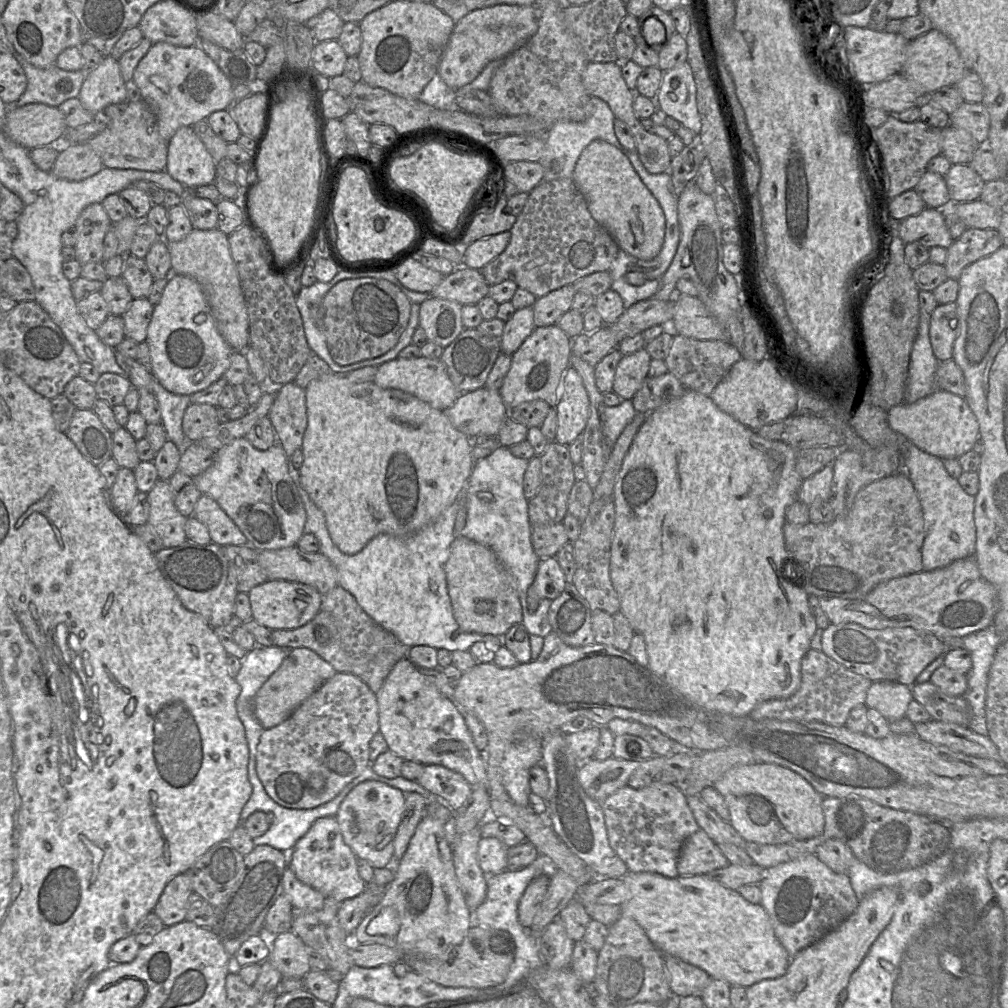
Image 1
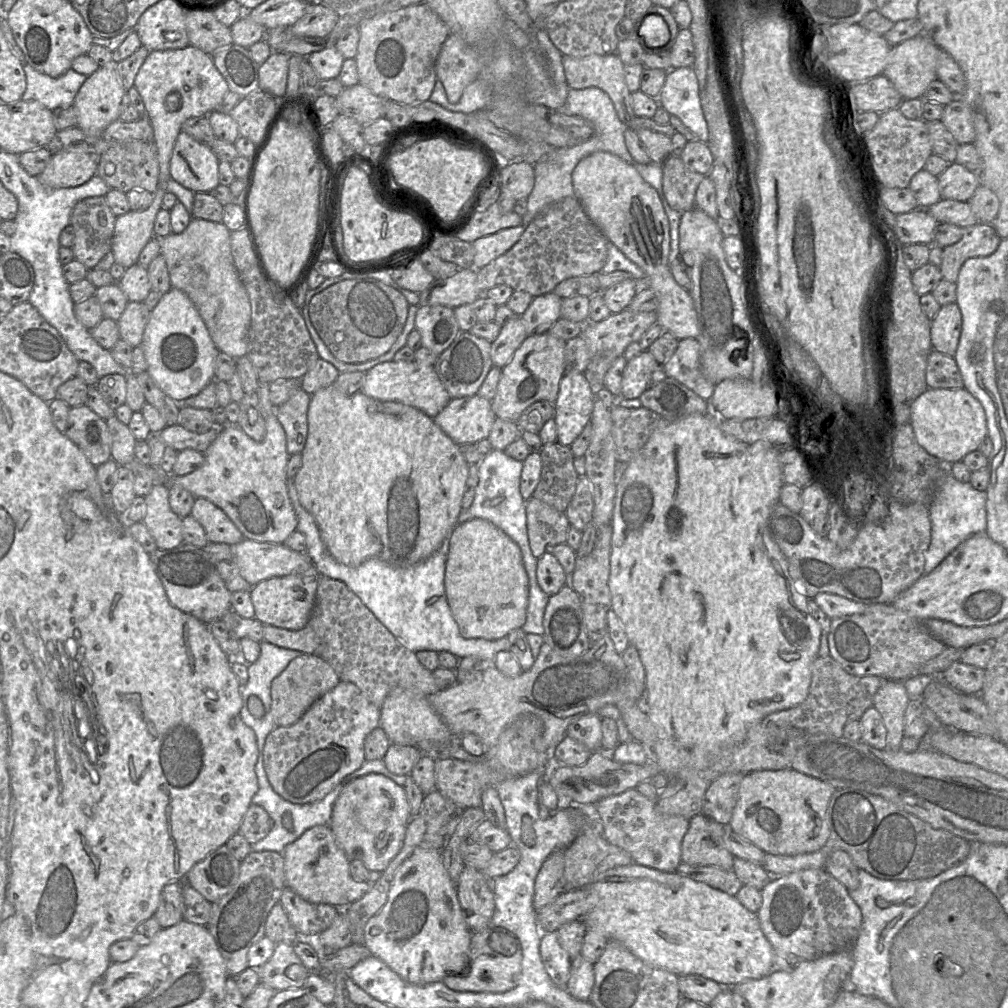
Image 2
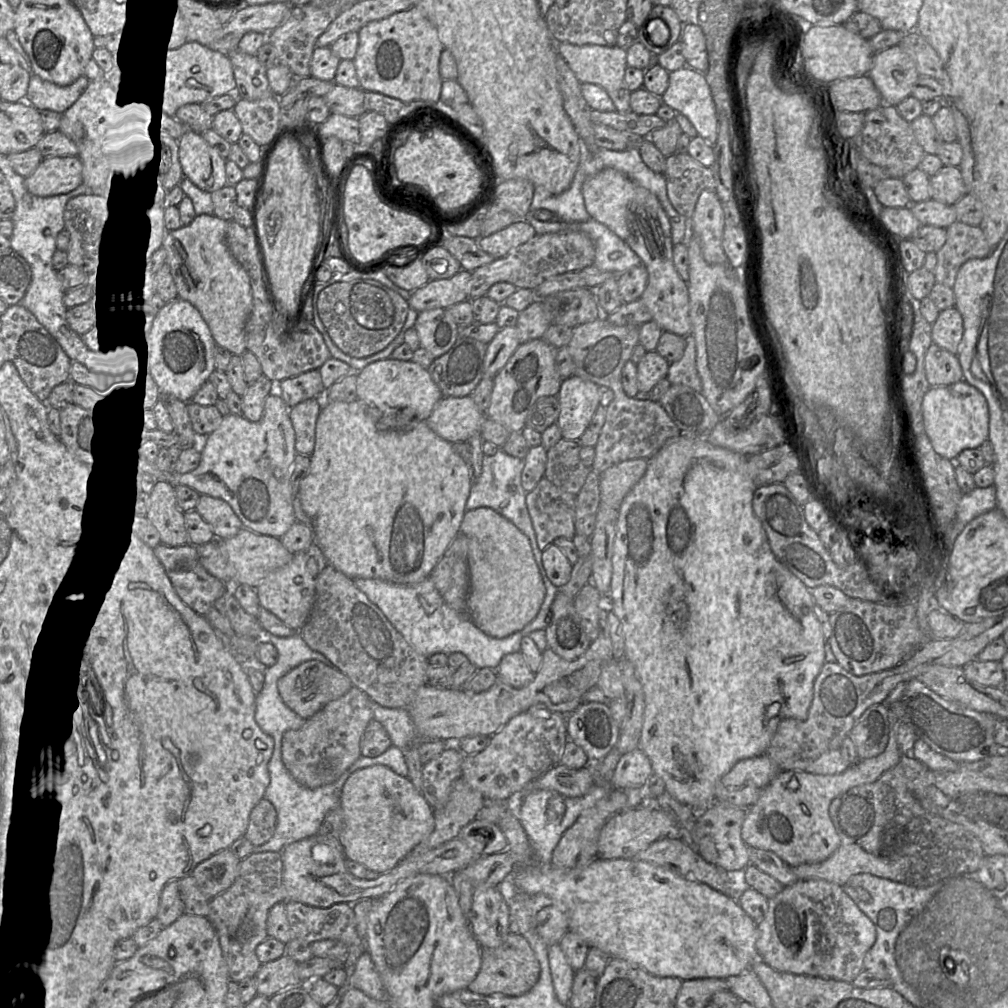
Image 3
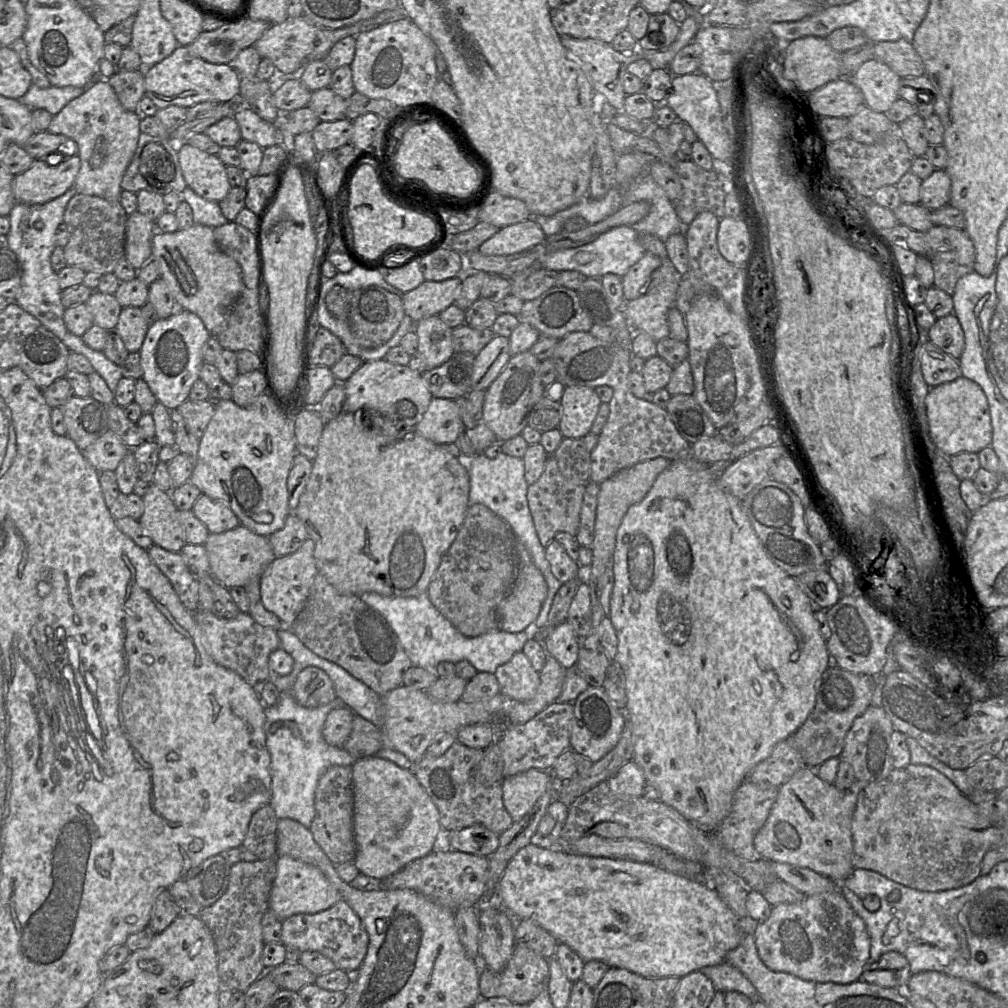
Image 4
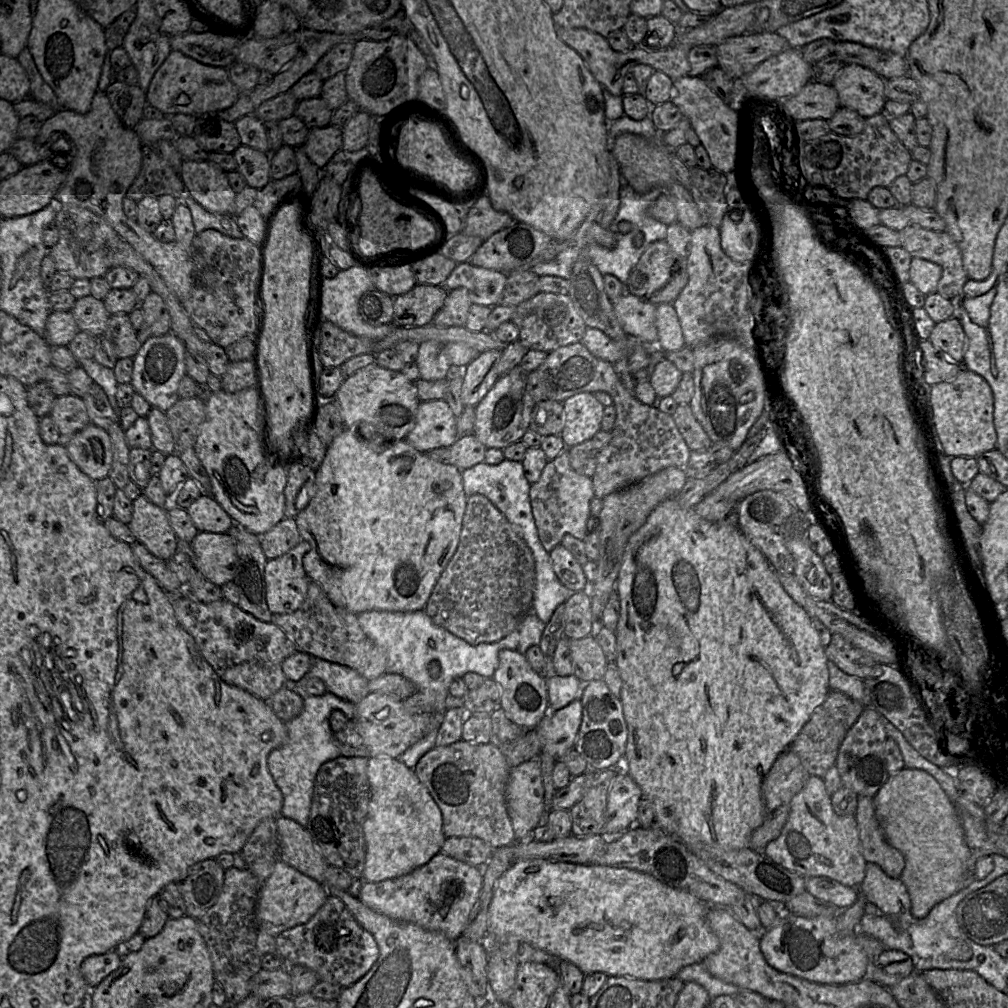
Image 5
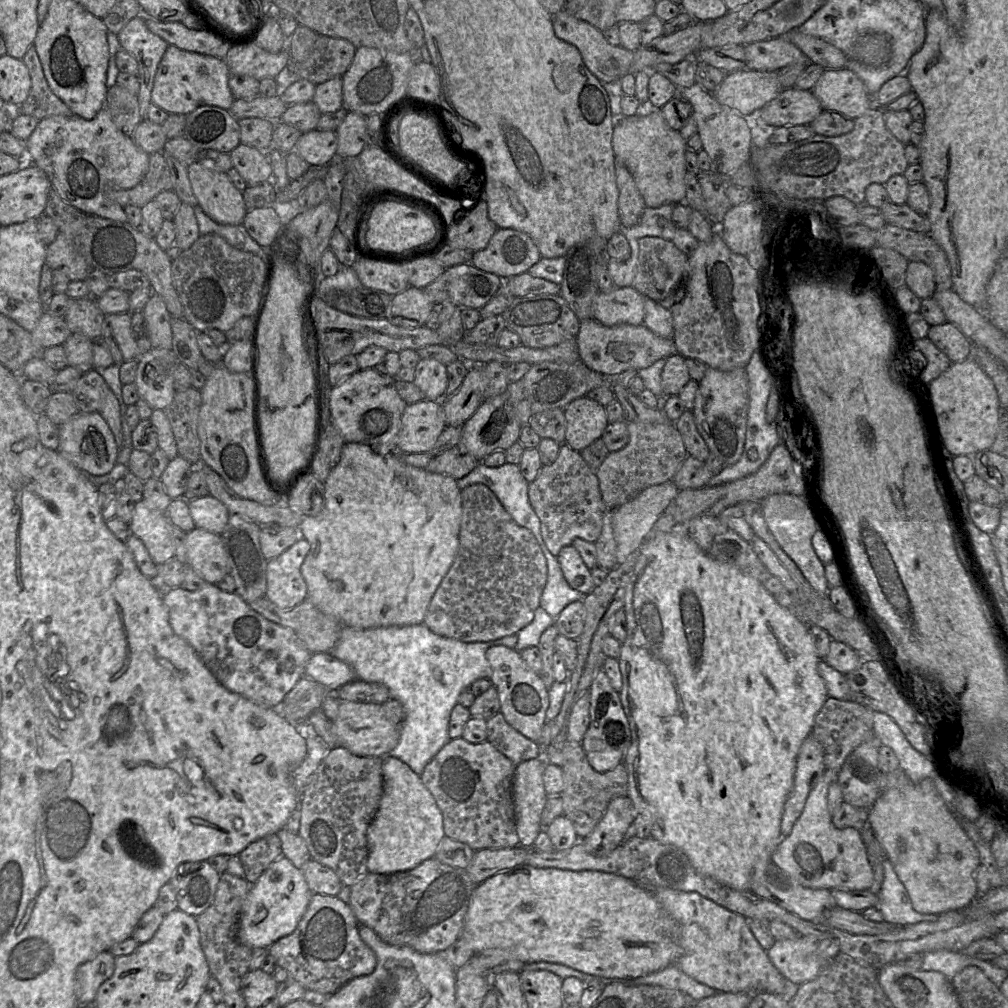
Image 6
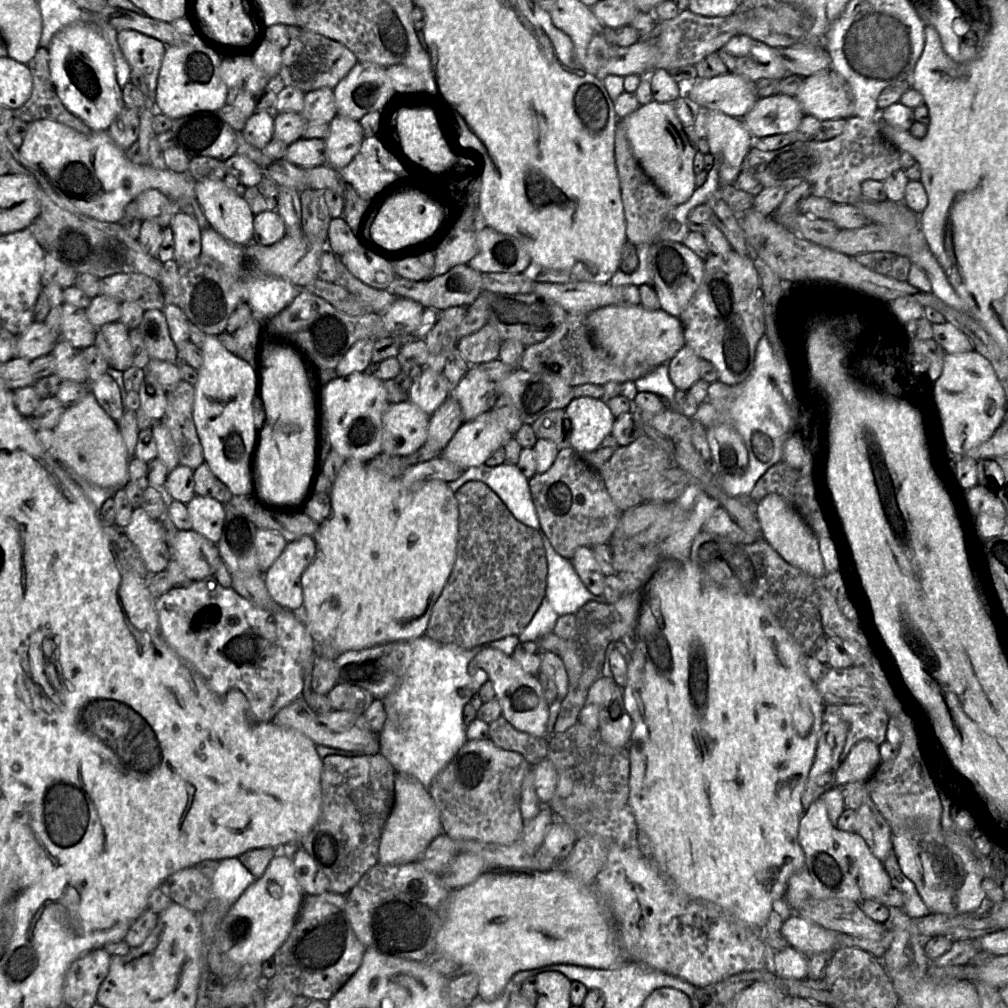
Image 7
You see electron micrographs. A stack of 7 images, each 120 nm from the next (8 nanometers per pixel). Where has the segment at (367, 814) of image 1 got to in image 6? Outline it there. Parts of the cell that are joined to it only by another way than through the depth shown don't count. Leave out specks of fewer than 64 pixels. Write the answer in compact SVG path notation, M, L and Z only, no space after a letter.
M383 757L382 778L382 794L366 832L367 869L376 874L408 871L435 856L445 836L442 813L420 776L398 758Z

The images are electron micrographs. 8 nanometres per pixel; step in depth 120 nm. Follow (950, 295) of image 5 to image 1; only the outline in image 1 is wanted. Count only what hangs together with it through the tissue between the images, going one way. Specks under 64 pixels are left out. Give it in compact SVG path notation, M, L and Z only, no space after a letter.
M967 228L947 249L945 268L948 278L958 280L967 266L993 254L1002 246L998 230Z

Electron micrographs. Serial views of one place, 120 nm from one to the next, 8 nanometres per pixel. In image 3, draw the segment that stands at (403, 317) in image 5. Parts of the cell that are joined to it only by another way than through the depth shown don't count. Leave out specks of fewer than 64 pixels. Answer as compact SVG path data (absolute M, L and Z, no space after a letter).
M461 269L448 279L429 280L411 292L408 304L417 312L435 308L447 309L468 299L471 272Z

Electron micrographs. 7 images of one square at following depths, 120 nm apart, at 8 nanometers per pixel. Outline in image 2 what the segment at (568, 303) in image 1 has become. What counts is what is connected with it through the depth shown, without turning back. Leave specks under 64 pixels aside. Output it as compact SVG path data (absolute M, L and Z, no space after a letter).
M553 291L533 298L529 307L520 316L528 335L548 332L561 317L562 298Z

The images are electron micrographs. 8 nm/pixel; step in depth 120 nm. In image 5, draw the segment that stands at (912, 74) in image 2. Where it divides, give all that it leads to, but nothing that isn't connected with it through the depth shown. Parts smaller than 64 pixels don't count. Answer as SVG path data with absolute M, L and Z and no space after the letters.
M845 64L831 85L837 91L840 107L856 111L864 118L881 113L887 100L886 80L858 64Z

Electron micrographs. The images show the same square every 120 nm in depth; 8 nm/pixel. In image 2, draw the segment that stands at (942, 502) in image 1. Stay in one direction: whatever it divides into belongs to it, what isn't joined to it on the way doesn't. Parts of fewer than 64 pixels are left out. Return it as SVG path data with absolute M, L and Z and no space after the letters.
M947 473L928 505L931 540L925 554L924 574L932 572L959 544L968 537L986 530L986 490L979 491L969 482L961 482Z

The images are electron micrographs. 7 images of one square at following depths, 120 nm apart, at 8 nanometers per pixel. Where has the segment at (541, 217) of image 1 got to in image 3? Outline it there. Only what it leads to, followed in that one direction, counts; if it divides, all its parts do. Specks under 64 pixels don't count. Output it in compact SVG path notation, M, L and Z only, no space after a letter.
M582 232L536 234L524 244L511 250L506 256L495 259L471 272L468 283L468 299L486 295L492 285L508 282L517 289L536 289L546 279L566 272L578 272L592 266L595 247Z

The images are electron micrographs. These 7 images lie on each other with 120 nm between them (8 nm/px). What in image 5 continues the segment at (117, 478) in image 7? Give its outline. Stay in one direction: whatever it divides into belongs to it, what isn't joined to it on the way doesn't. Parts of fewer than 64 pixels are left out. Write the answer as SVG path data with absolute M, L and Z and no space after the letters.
M90 423L61 442L75 464L92 480L109 476L113 449L107 430Z

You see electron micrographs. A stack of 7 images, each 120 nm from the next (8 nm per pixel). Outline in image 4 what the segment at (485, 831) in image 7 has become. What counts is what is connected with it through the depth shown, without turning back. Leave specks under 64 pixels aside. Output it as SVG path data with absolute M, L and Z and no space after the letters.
M455 741L441 756L424 755L412 765L412 771L439 812L443 833L472 825L482 825L499 836L513 823L503 804L501 783L483 786L474 781L472 769L481 761L484 750L467 747Z

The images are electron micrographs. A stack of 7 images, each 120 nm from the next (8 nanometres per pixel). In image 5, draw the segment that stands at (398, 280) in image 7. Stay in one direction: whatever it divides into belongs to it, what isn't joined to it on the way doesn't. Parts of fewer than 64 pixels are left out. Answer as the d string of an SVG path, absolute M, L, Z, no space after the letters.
M463 262L457 264L443 286L448 291L466 288L472 304L493 307L498 305L506 279L507 273Z

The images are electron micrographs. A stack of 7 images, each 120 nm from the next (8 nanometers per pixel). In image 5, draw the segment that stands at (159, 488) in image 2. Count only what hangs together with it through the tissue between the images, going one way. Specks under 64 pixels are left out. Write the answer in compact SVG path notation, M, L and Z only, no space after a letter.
M143 493L133 501L131 531L156 557L169 560L177 549L178 537L172 528L167 507L152 503Z

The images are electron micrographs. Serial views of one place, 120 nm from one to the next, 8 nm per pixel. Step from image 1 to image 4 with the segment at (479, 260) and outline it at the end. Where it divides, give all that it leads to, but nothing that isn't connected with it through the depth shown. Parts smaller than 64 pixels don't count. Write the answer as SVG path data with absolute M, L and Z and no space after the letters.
M531 216L525 221L500 228L477 250L487 256L512 255L542 244L546 238L540 226Z

